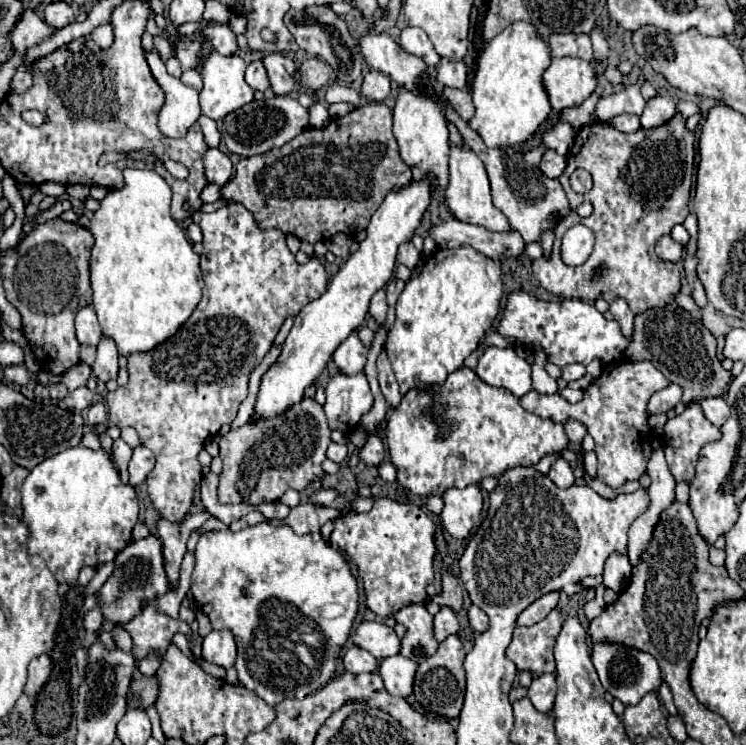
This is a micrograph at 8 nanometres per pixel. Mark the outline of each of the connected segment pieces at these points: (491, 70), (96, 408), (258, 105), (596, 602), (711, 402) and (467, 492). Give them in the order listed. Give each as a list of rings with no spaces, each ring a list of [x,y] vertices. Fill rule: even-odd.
[[[513,23],[491,39],[479,59],[473,81],[475,117],[469,123],[487,147],[525,143],[549,117],[551,103],[543,85],[543,71],[551,65],[551,47],[531,23]]]
[[[93,403],[87,415],[87,423],[105,423],[107,421],[107,409],[103,403]]]
[[[279,95],[273,99],[263,99],[263,101],[251,101],[231,115],[223,117],[221,121],[221,135],[225,139],[225,145],[231,153],[237,153],[241,157],[251,157],[251,155],[263,155],[271,149],[283,147],[289,143],[293,137],[303,133],[309,127],[309,115],[307,109],[297,103],[297,99],[289,95]]]
[[[600,585],[596,587],[595,590],[596,595],[594,599],[590,600],[584,605],[584,613],[589,621],[599,616],[606,607],[606,603],[603,599],[605,587],[603,585]]]
[[[707,397],[707,399],[701,399],[699,405],[701,405],[701,409],[703,409],[703,415],[705,415],[715,427],[721,427],[721,425],[727,421],[729,407],[727,407],[727,403],[725,403],[723,397]]]
[[[477,485],[465,487],[465,489],[457,489],[457,487],[449,487],[443,495],[441,495],[445,507],[441,511],[441,521],[443,527],[447,529],[447,533],[455,539],[465,539],[473,525],[479,519],[479,513],[483,509],[483,497]]]

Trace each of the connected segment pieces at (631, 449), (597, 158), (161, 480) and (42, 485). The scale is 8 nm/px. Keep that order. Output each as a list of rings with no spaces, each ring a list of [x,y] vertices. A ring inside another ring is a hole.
[[[623,360],[615,365],[607,365],[601,377],[585,389],[585,395],[579,403],[571,405],[559,392],[552,395],[541,395],[537,391],[529,391],[521,397],[521,405],[543,417],[557,423],[565,423],[567,419],[577,419],[585,425],[589,435],[595,439],[597,453],[597,479],[611,487],[621,487],[627,481],[637,481],[645,475],[647,459],[651,457],[651,427],[647,423],[647,403],[653,393],[665,389],[671,381],[647,361]]]
[[[677,111],[667,123],[661,127],[653,129],[639,129],[635,133],[621,133],[615,127],[609,127],[607,123],[595,123],[589,127],[583,127],[577,137],[573,147],[569,149],[567,155],[567,169],[559,177],[563,191],[569,199],[569,215],[557,225],[555,229],[555,245],[549,257],[541,257],[533,261],[533,273],[539,279],[539,283],[551,291],[557,297],[571,297],[571,299],[583,299],[583,301],[613,301],[617,297],[627,299],[629,307],[633,313],[641,313],[649,307],[663,307],[667,303],[673,303],[673,297],[679,293],[679,269],[675,263],[665,263],[661,261],[653,247],[661,235],[669,235],[671,229],[677,223],[683,223],[683,219],[689,213],[689,193],[691,193],[691,181],[693,181],[693,169],[695,169],[695,133],[687,129],[687,119]],[[575,169],[587,169],[593,175],[593,189],[589,193],[575,193],[569,185],[569,177]],[[583,201],[593,203],[593,215],[589,219],[581,219],[577,215],[577,207]],[[583,223],[595,233],[595,251],[591,257],[581,265],[581,267],[567,267],[561,257],[559,257],[559,247],[561,247],[561,237],[563,233],[577,225]]]
[[[231,203],[213,213],[195,213],[191,219],[203,231],[203,301],[173,337],[151,351],[129,355],[129,383],[107,395],[111,421],[119,429],[127,425],[135,427],[141,443],[151,447],[157,457],[155,469],[147,475],[147,489],[153,507],[167,521],[181,521],[187,515],[195,487],[201,481],[197,455],[223,423],[235,419],[239,405],[247,397],[249,375],[271,349],[283,321],[289,315],[297,315],[311,299],[317,299],[327,289],[327,271],[321,261],[311,257],[307,265],[299,265],[287,249],[285,235],[279,229],[261,229],[241,203]]]
[[[83,445],[65,449],[43,463],[39,463],[25,479],[21,487],[21,505],[23,505],[23,521],[31,531],[27,541],[29,553],[39,555],[45,559],[47,567],[53,571],[59,583],[75,583],[79,569],[85,565],[101,567],[107,561],[113,561],[119,551],[131,543],[131,529],[137,523],[139,505],[137,493],[131,485],[123,485],[119,473],[115,471],[111,459],[105,455],[103,449],[91,451]]]

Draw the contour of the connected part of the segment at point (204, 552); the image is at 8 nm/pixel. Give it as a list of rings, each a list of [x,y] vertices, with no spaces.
[[[269,521],[257,523],[253,527],[245,527],[239,533],[231,533],[231,531],[211,531],[201,535],[197,549],[195,549],[195,569],[191,575],[191,593],[195,603],[201,607],[201,611],[211,619],[213,629],[229,629],[235,635],[237,641],[237,673],[239,673],[239,681],[255,691],[265,703],[269,705],[277,705],[283,699],[303,699],[305,695],[317,691],[319,687],[323,687],[329,679],[333,679],[335,669],[337,669],[337,657],[341,647],[345,645],[351,627],[353,627],[353,619],[357,615],[357,603],[359,603],[359,593],[357,593],[357,581],[349,571],[347,561],[343,559],[343,555],[333,549],[327,541],[321,539],[319,533],[309,533],[309,535],[295,535],[291,531],[291,527],[287,525],[273,525]]]

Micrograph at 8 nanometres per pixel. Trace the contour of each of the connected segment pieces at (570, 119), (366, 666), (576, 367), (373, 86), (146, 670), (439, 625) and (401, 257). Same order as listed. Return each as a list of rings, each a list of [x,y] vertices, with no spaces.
[[[592,94],[579,109],[567,109],[567,111],[561,111],[561,113],[553,113],[551,115],[551,119],[555,121],[555,123],[573,123],[575,127],[583,127],[585,123],[587,123],[587,119],[589,119],[589,115],[591,115],[591,111],[594,111],[596,104],[599,101],[599,97],[596,94]]]
[[[349,647],[341,657],[341,663],[349,673],[371,673],[377,669],[377,659],[361,647]]]
[[[573,363],[573,365],[567,365],[561,369],[563,371],[563,379],[569,383],[569,381],[577,381],[585,375],[585,365],[579,365],[579,363]]]
[[[369,71],[365,75],[363,87],[361,87],[361,95],[371,101],[371,103],[379,103],[385,97],[389,97],[391,93],[391,79],[389,75],[383,75],[381,71]]]
[[[157,657],[141,659],[141,661],[139,661],[139,671],[151,679],[151,677],[155,675],[155,671],[159,669],[159,663],[161,663],[161,659],[157,659]]]
[[[441,607],[439,613],[435,615],[435,639],[443,641],[457,631],[459,631],[459,621],[455,611],[449,607]]]
[[[409,241],[409,243],[403,243],[403,245],[399,247],[397,263],[401,263],[401,265],[405,265],[405,267],[413,269],[413,267],[419,263],[419,259],[421,259],[421,253],[413,247],[413,243],[411,243],[411,241]]]

